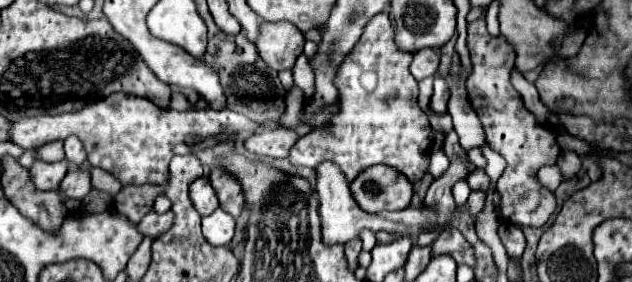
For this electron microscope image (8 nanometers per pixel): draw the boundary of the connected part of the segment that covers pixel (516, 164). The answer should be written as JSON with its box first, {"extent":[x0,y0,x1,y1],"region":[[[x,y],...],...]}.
{"extent":[467,19,561,227],"region":[[[477,19],[469,25],[467,47],[473,61],[473,73],[467,79],[469,101],[485,127],[487,143],[507,161],[507,167],[497,181],[501,217],[519,227],[543,227],[555,213],[557,199],[549,189],[539,185],[537,171],[543,165],[555,165],[561,149],[555,135],[537,123],[535,115],[525,109],[521,95],[511,85],[509,77],[515,63],[515,51],[505,37],[491,37],[485,29],[485,19]]]}

